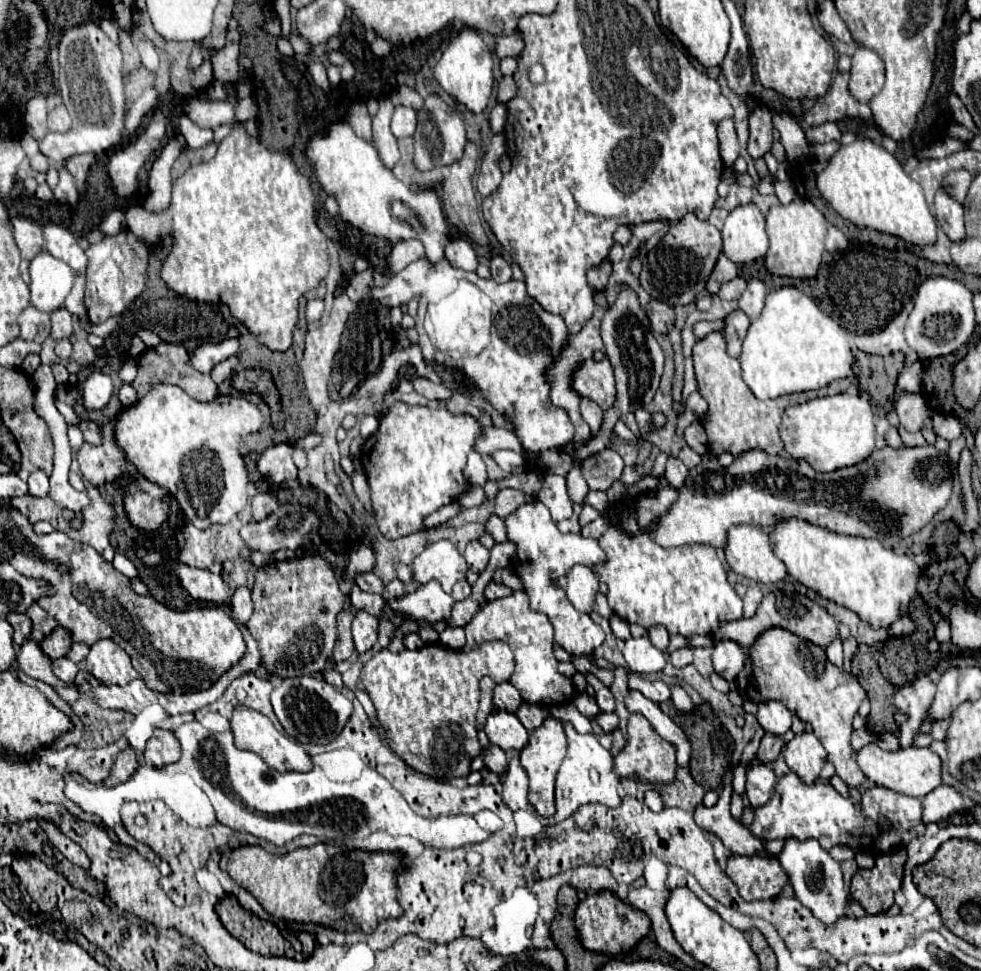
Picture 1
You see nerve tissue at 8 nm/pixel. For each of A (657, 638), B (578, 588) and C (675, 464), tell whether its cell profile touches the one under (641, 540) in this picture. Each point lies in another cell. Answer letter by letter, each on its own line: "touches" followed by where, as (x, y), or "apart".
A: touches (662, 626)
B: touches (595, 576)
C: touches (670, 483)

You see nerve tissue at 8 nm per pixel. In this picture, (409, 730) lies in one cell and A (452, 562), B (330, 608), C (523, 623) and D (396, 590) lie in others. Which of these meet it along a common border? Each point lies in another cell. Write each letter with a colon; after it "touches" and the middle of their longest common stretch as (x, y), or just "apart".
A: apart
B: apart
C: touches (502, 642)
D: apart

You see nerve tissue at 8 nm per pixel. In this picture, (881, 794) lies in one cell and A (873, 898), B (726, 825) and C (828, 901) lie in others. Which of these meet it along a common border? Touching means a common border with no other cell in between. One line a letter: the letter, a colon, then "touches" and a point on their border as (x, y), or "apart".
A: touches (890, 852)
B: touches (754, 834)
C: touches (808, 838)

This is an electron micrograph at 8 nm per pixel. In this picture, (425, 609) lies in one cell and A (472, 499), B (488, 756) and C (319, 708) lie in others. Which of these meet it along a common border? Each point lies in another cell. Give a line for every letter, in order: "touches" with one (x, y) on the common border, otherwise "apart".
A: apart
B: apart
C: apart

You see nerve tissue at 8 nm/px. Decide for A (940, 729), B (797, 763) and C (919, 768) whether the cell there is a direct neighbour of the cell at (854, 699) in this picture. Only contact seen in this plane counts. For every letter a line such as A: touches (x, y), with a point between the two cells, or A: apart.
A: apart
B: touches (822, 745)
C: touches (860, 767)

